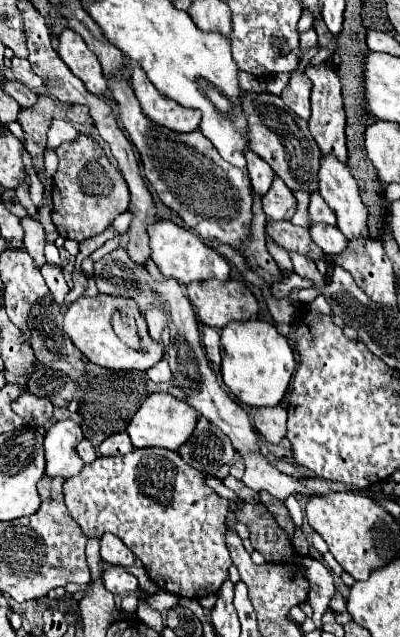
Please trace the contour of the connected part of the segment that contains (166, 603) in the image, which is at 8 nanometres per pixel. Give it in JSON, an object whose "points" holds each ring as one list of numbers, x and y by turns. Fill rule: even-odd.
{"points":[[158,591,156,595,152,595,152,597,148,597,146,599,146,603,150,605,150,607,154,607,154,609,158,609,158,611,166,611,166,609,172,609,174,605,178,605,178,595,172,595,172,593,168,593,168,591]]}

